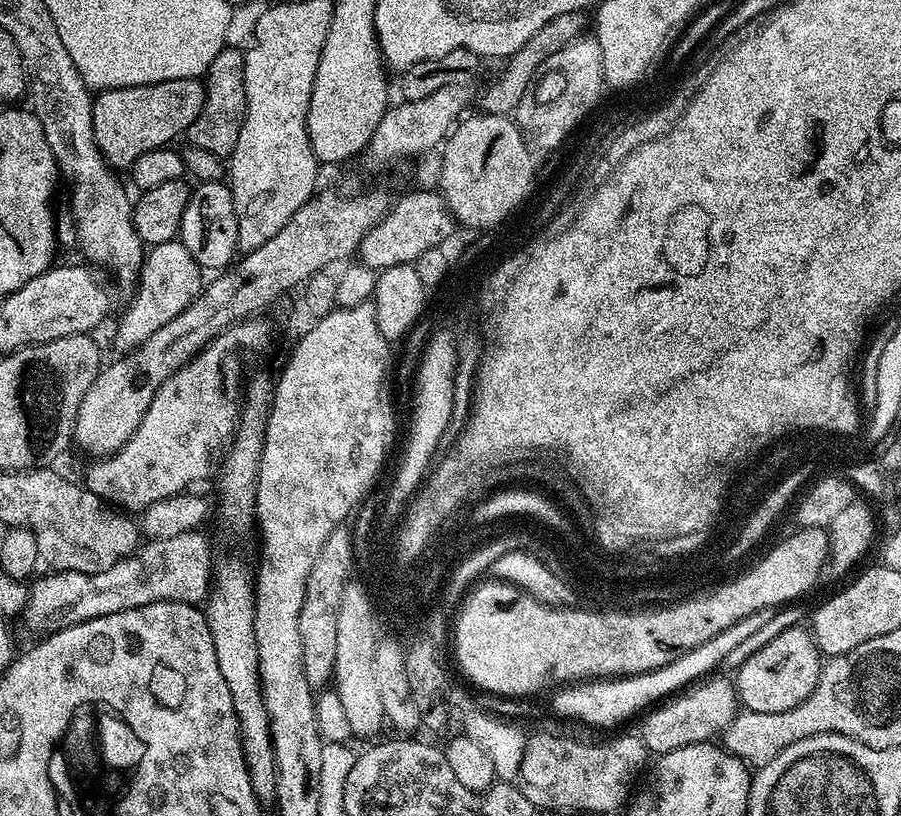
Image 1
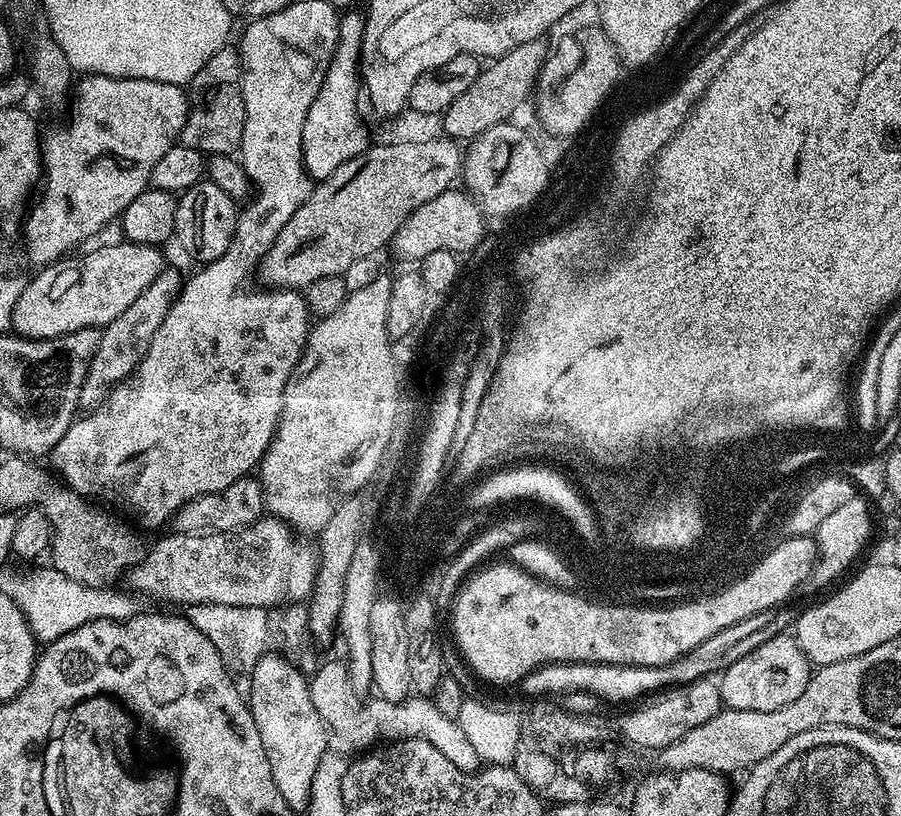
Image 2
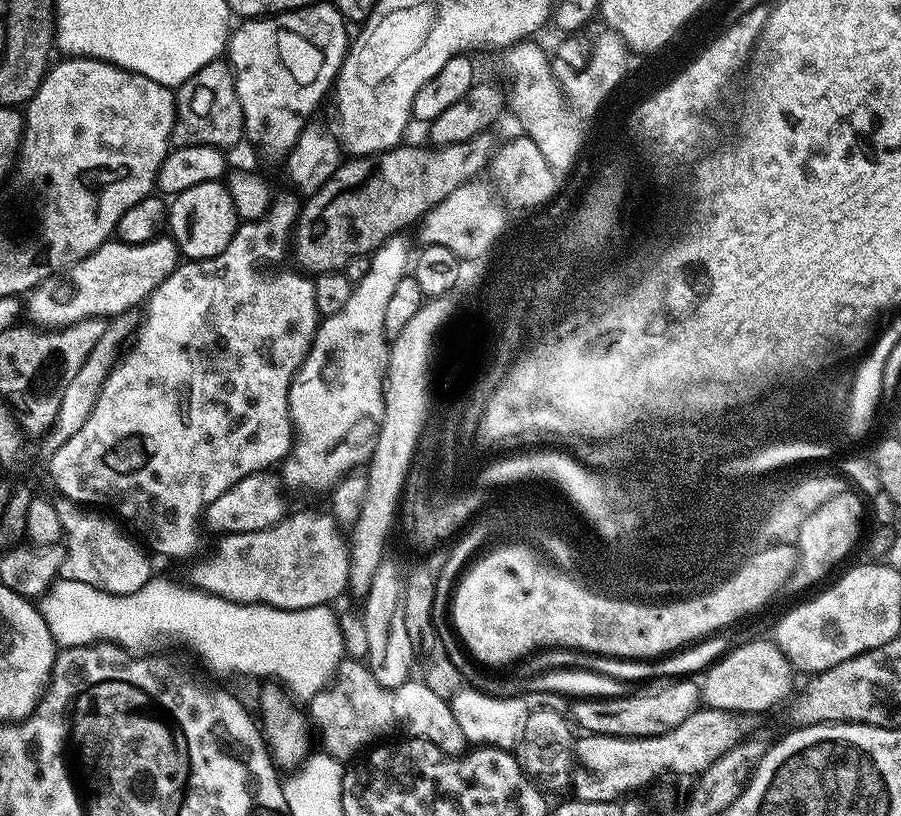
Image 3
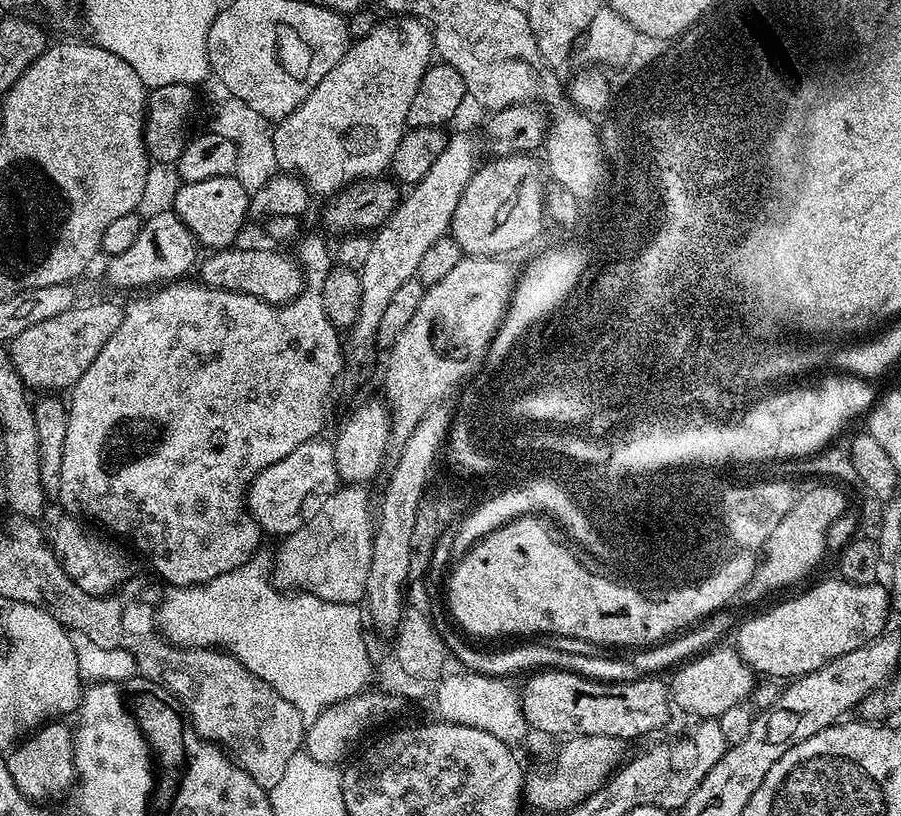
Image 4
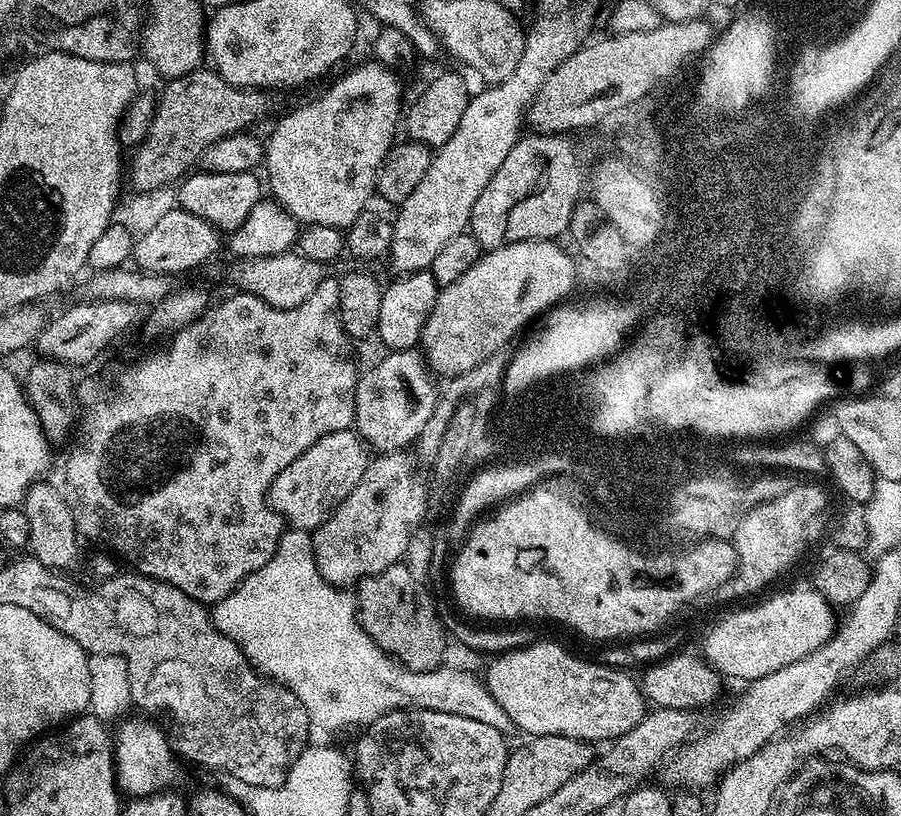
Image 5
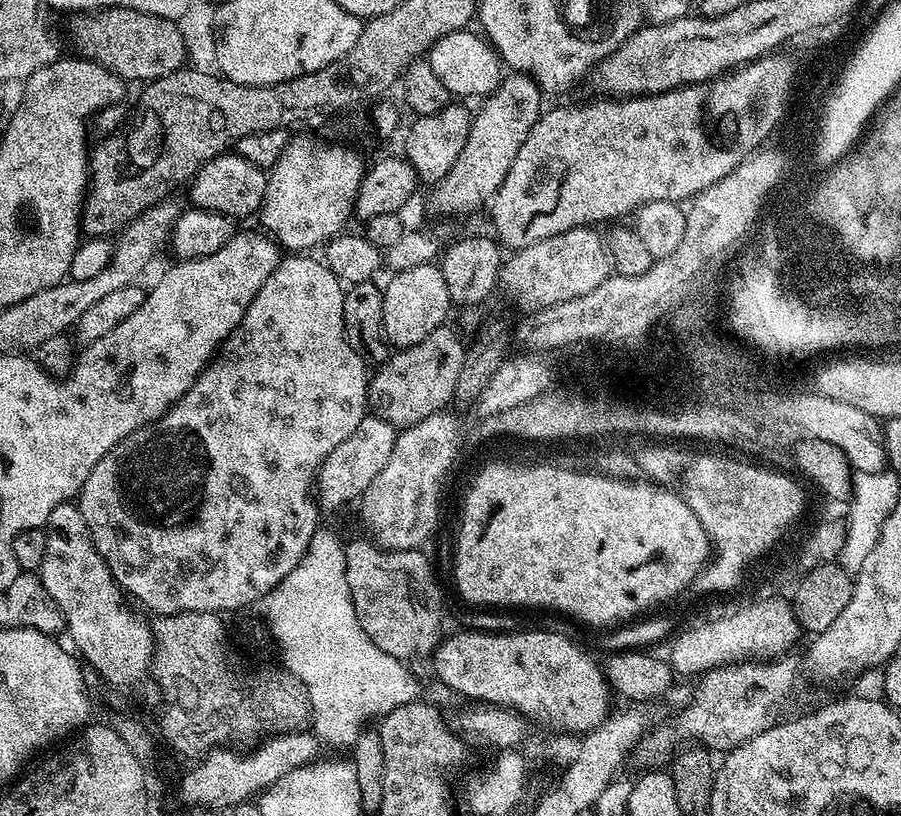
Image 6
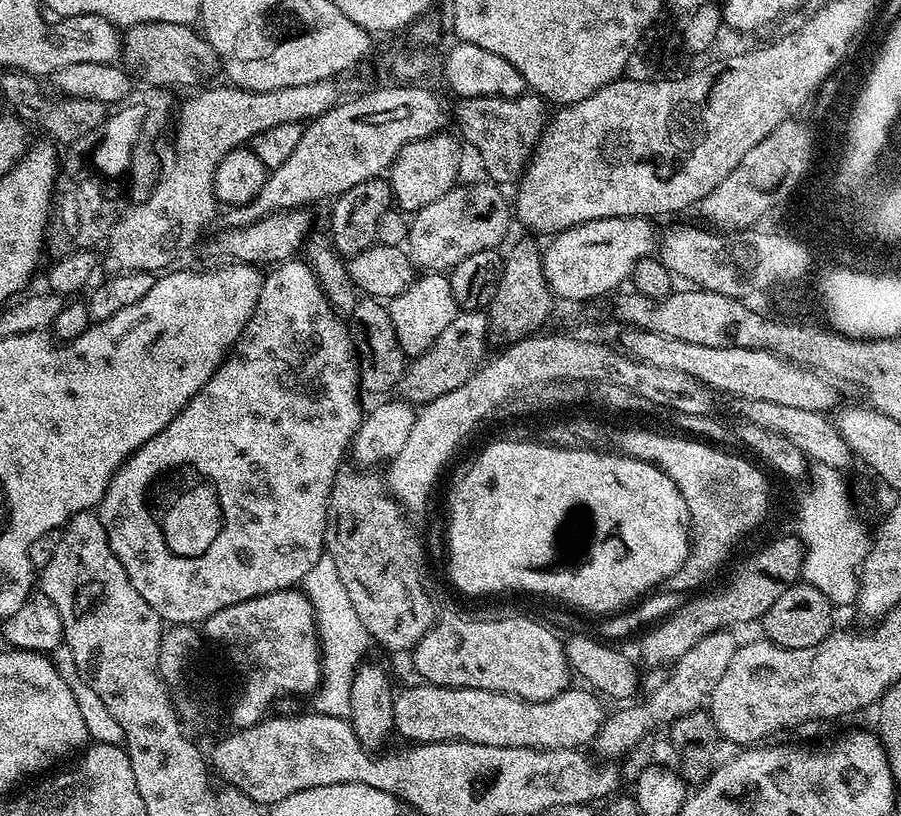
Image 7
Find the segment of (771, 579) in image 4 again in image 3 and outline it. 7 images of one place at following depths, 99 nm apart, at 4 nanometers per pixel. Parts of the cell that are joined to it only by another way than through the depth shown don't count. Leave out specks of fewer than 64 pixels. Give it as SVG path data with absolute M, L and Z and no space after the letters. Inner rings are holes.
M856 490L836 494L801 522L794 539L796 565L788 578L789 589L800 592L818 583L832 567L843 565L853 555L856 539L860 536L860 523L864 520L864 504L860 500L864 501ZM840 548L844 548L845 554L836 556Z

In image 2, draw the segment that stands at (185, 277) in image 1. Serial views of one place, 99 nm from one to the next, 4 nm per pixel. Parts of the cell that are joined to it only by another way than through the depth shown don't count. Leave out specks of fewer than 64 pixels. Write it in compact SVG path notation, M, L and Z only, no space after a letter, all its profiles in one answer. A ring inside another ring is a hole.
M165 270L146 291L138 294L138 298L134 298L134 302L121 316L104 325L100 333L100 345L88 367L88 373L80 391L81 409L95 410L99 408L113 386L127 381L133 375L136 365L144 355L144 349L152 341L152 336L158 330L158 326L162 326L168 308L176 299L176 294L181 287L182 276L171 270Z

